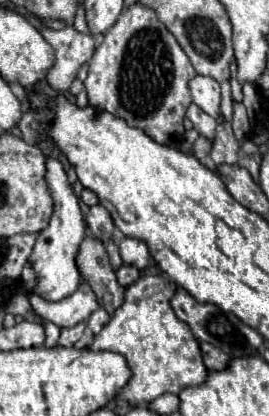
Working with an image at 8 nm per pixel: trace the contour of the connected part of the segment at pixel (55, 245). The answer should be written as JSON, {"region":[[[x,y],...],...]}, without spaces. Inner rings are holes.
{"region":[[[45,156],[45,180],[47,180],[47,186],[49,186],[49,192],[51,192],[51,198],[53,198],[53,216],[51,216],[51,222],[49,226],[41,232],[41,236],[37,238],[35,242],[35,248],[33,248],[33,254],[31,254],[31,262],[35,266],[35,270],[39,268],[39,272],[43,270],[43,278],[39,278],[39,286],[37,286],[37,294],[43,296],[45,300],[61,300],[63,296],[69,296],[71,292],[75,292],[75,288],[81,284],[81,278],[79,278],[79,270],[75,266],[75,254],[77,254],[77,248],[79,248],[79,242],[83,240],[85,236],[85,222],[83,222],[83,214],[81,214],[81,208],[79,208],[79,198],[75,196],[73,192],[73,186],[67,178],[67,172],[63,168],[63,164],[53,158],[53,156]]]}

